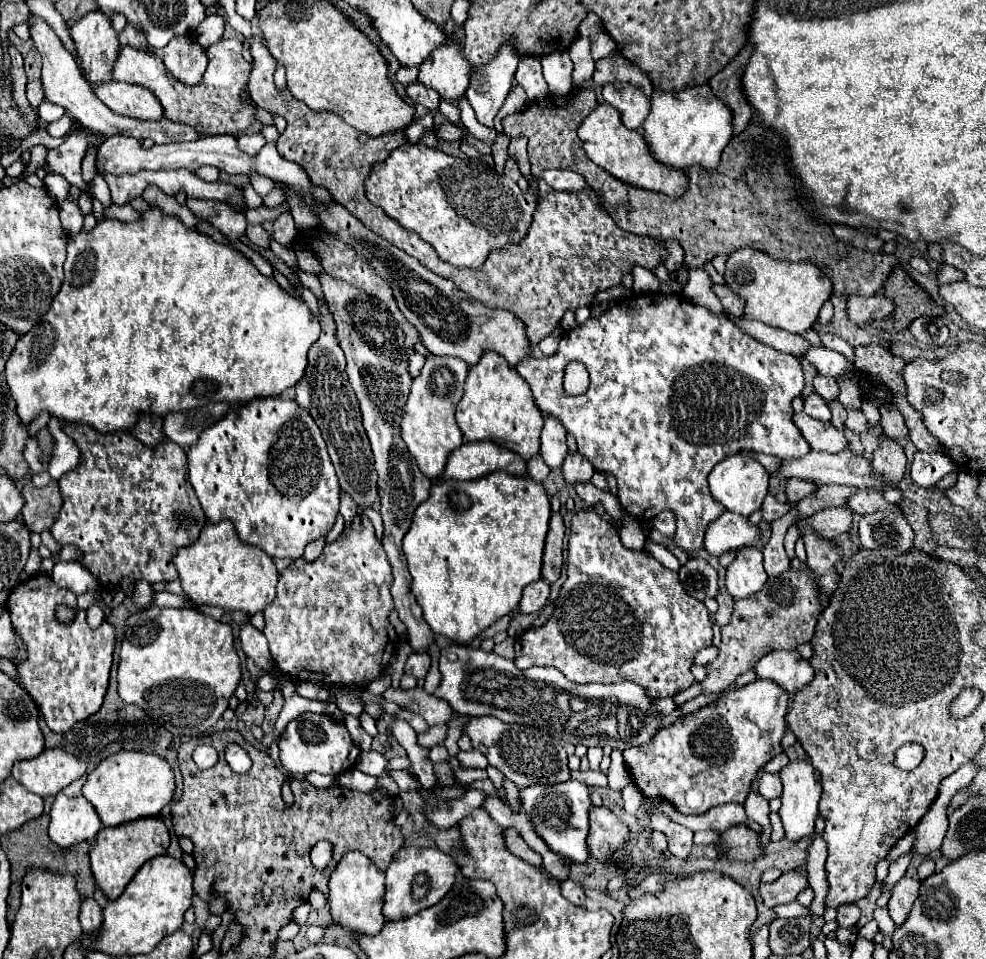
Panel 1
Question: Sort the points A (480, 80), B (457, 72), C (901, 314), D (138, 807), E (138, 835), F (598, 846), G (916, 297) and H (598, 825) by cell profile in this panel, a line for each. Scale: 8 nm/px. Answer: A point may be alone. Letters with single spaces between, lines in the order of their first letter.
A
B
C G
D
E
F H

